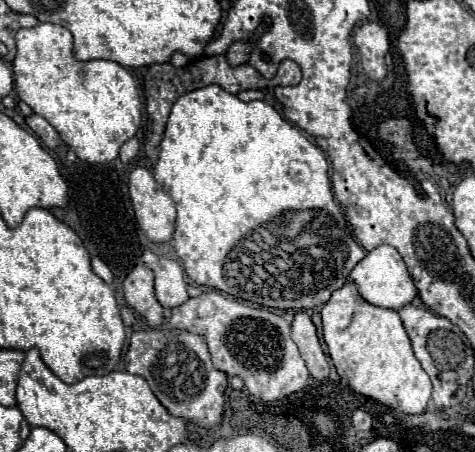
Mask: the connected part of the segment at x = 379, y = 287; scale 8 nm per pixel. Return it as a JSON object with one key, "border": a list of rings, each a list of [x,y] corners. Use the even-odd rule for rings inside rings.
{"border":[[[378,246],[372,252],[368,252],[360,260],[360,264],[356,264],[356,268],[350,272],[350,280],[356,284],[360,296],[366,302],[370,302],[374,306],[380,306],[380,308],[400,310],[404,304],[410,304],[418,296],[418,290],[414,286],[412,276],[406,270],[406,264],[404,264],[402,256],[392,246]]]}

